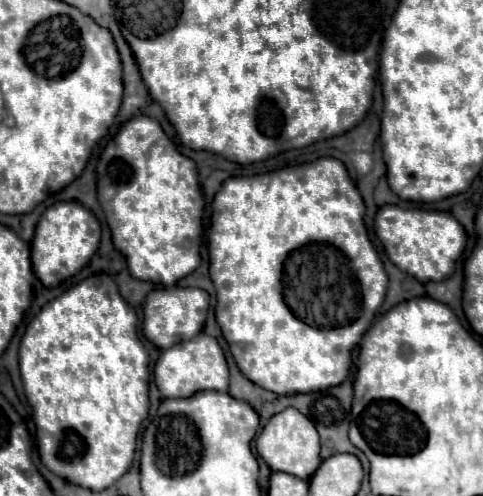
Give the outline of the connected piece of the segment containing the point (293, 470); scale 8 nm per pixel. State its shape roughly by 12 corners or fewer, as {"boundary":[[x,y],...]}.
{"boundary":[[299,410],[269,418],[255,450],[303,480],[321,464],[319,434]]}

